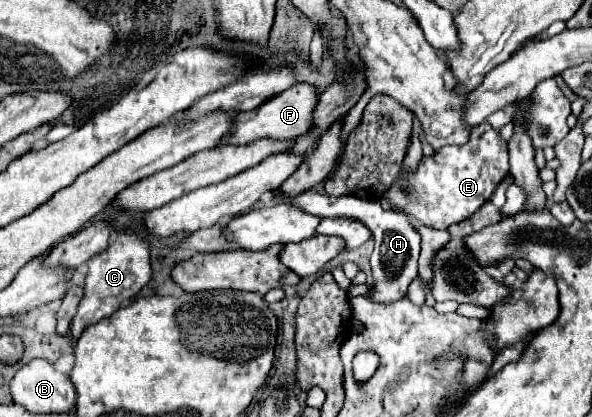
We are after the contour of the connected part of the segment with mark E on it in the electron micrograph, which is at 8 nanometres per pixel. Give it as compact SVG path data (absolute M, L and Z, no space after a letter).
M489 122L475 126L469 134L469 142L461 146L443 146L435 156L423 158L419 170L411 176L399 174L393 186L383 194L407 214L419 218L425 226L445 230L447 226L467 220L477 208L491 200L497 184L509 172L507 142L491 128Z

